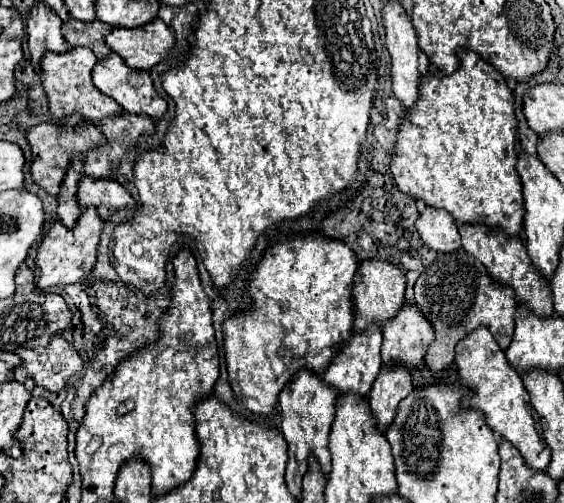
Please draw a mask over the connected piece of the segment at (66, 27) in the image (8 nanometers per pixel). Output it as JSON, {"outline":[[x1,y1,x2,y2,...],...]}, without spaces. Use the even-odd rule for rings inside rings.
{"outline":[[69,19,67,23,63,23,63,37,71,47,89,47,97,59,105,59,111,51,109,45,105,43,105,35,113,31,111,25,101,23,101,21,91,21,91,23,83,23,77,19]]}

